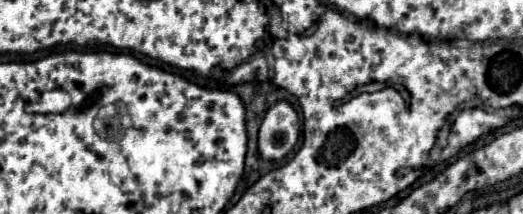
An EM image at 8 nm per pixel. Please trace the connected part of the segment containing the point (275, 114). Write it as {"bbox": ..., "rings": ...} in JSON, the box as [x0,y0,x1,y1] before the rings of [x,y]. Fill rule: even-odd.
{"bbox":[258,101,300,161],"rings":[[[278,101],[272,105],[260,125],[258,153],[266,161],[284,159],[296,145],[300,135],[300,121],[290,103]]]}

